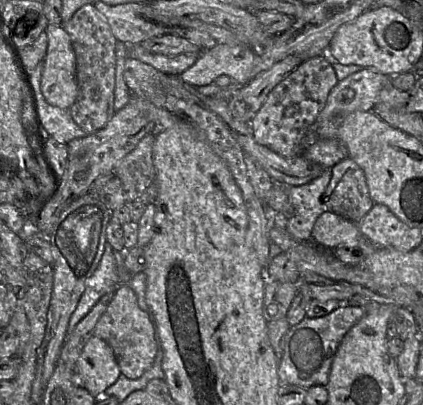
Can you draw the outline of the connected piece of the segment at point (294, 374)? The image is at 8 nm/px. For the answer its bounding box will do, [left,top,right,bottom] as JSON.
[279,304,366,389]

